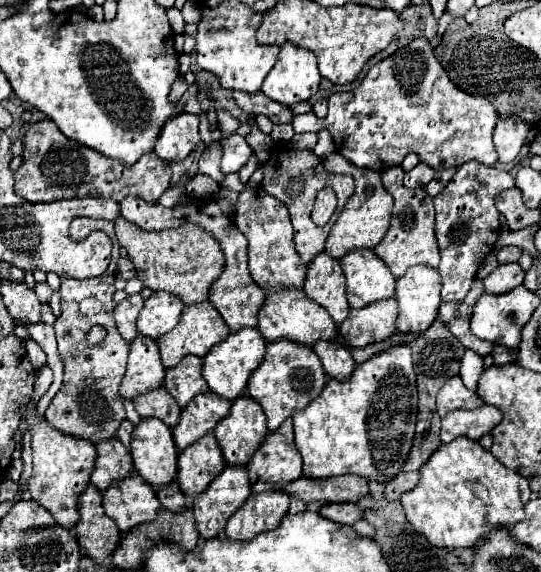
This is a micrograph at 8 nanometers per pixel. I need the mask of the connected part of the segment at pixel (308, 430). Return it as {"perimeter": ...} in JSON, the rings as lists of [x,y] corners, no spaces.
{"perimeter":[[[397,344],[385,352],[373,354],[363,364],[357,364],[347,380],[329,378],[321,394],[313,398],[309,406],[305,406],[303,410],[295,410],[295,444],[303,456],[303,474],[309,478],[329,478],[351,472],[377,482],[391,480],[395,474],[399,474],[401,464],[409,454],[415,434],[415,414],[417,386],[411,348],[407,344]]]}

